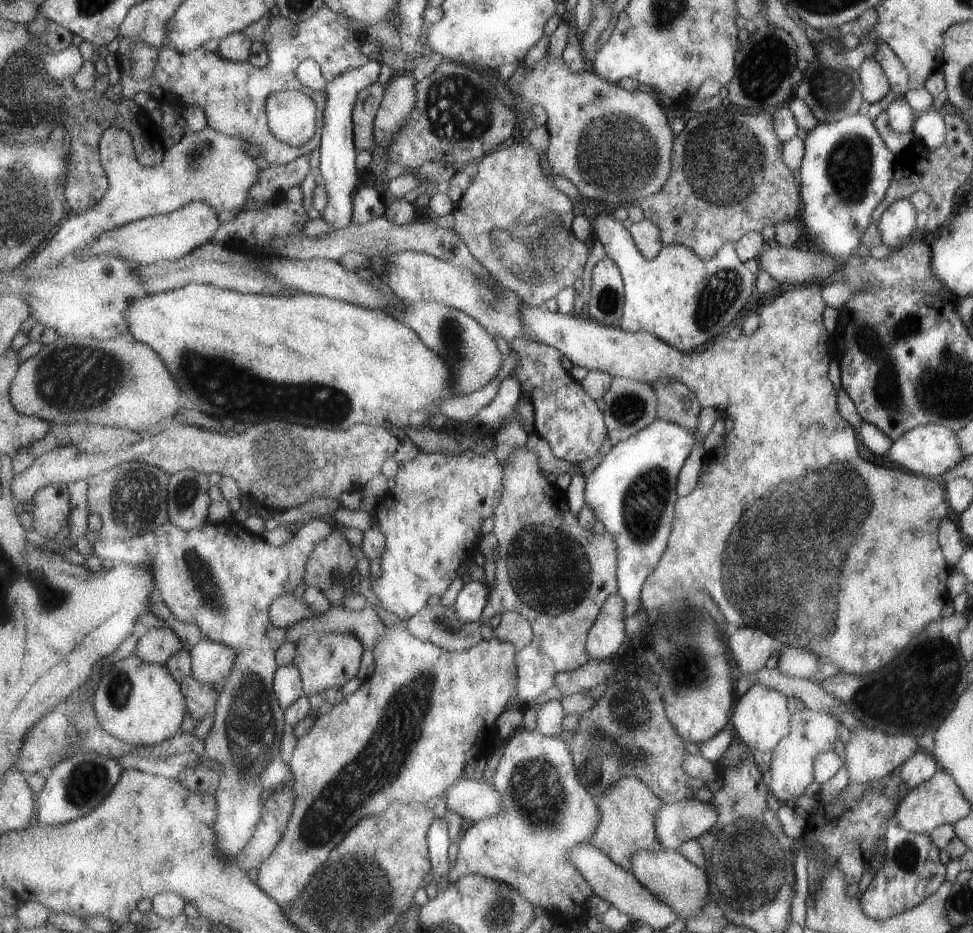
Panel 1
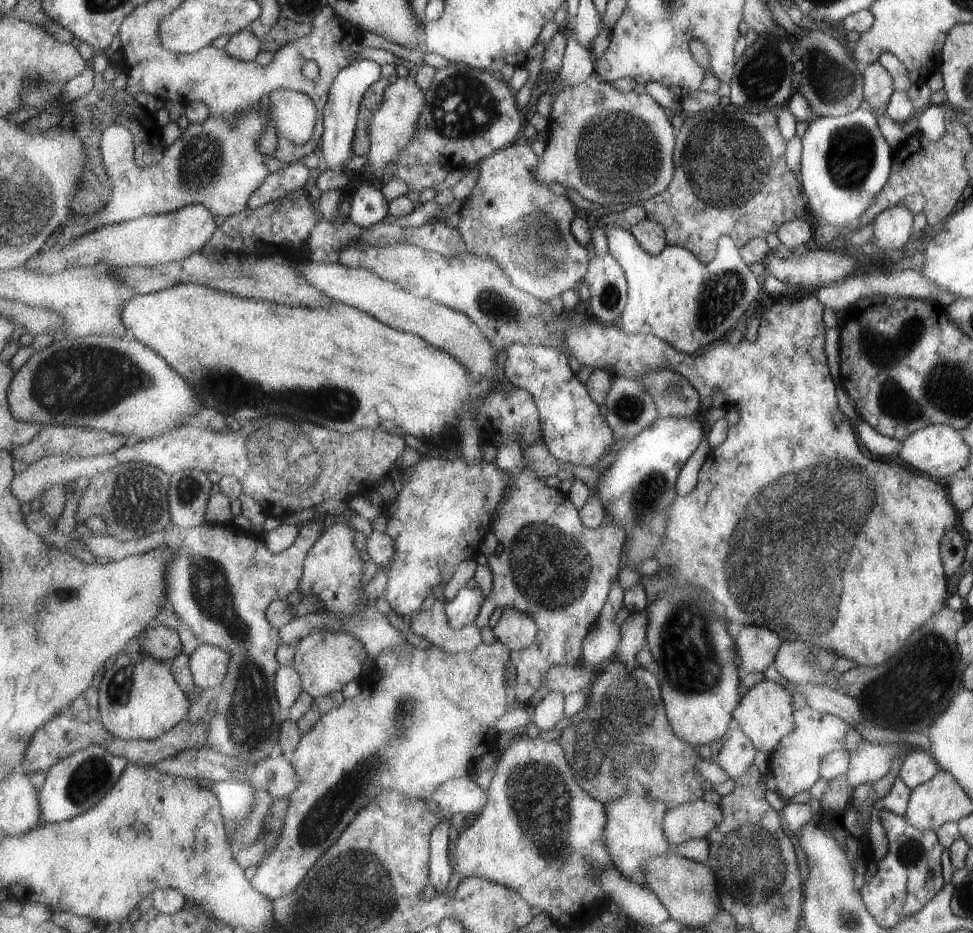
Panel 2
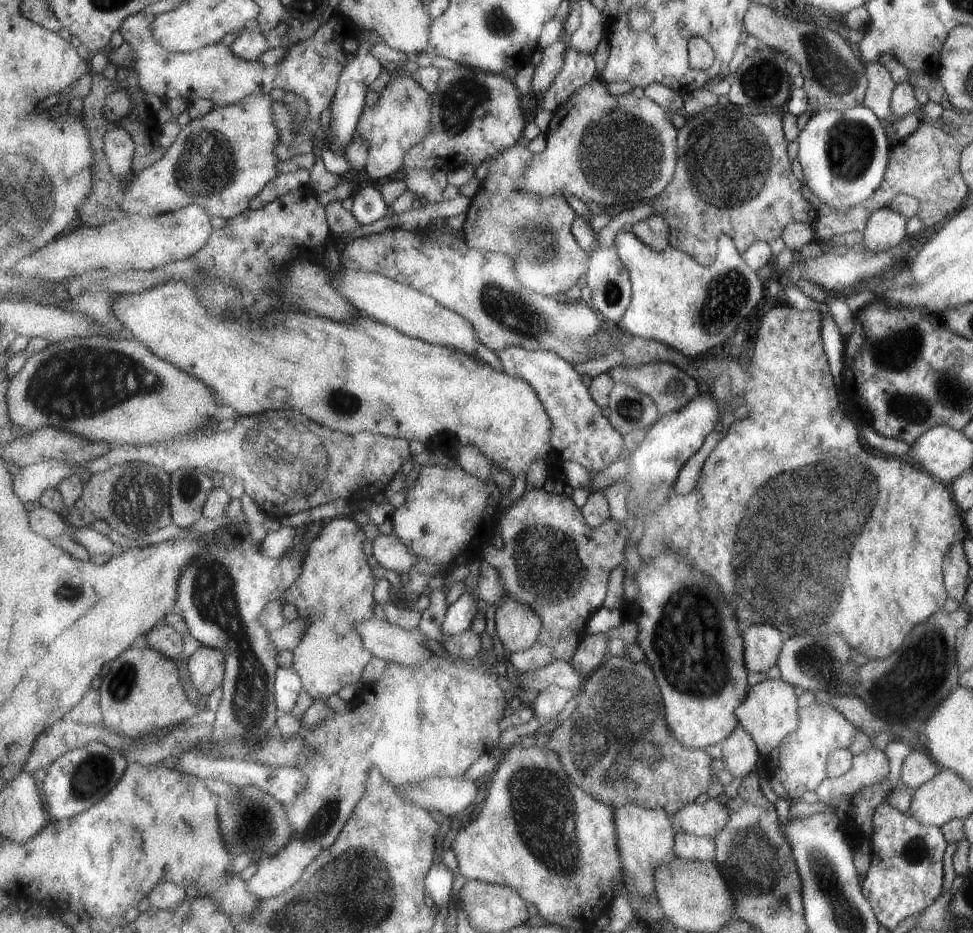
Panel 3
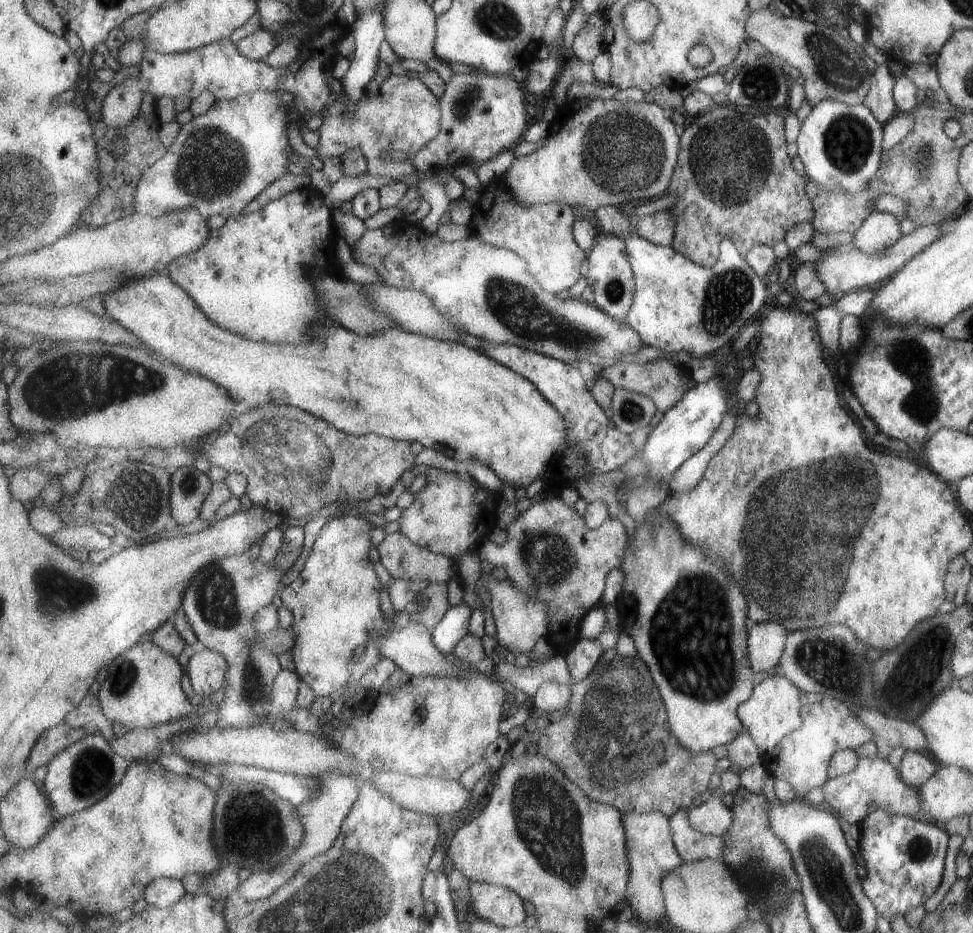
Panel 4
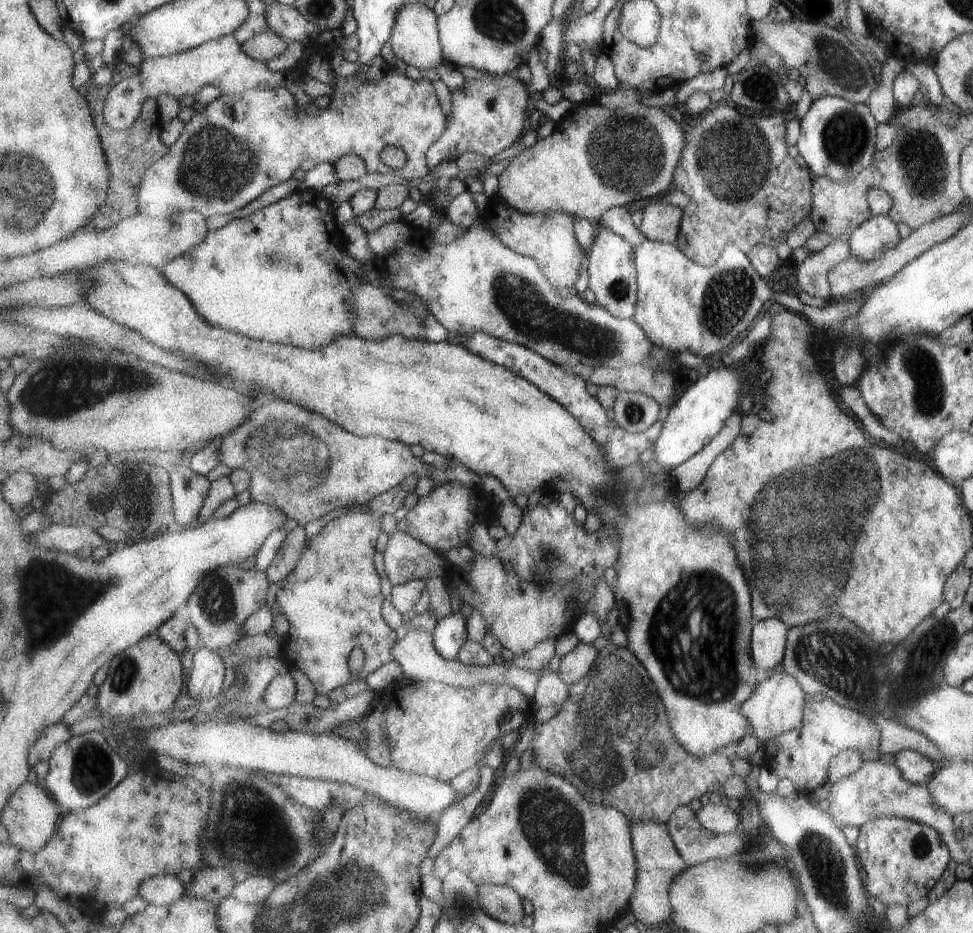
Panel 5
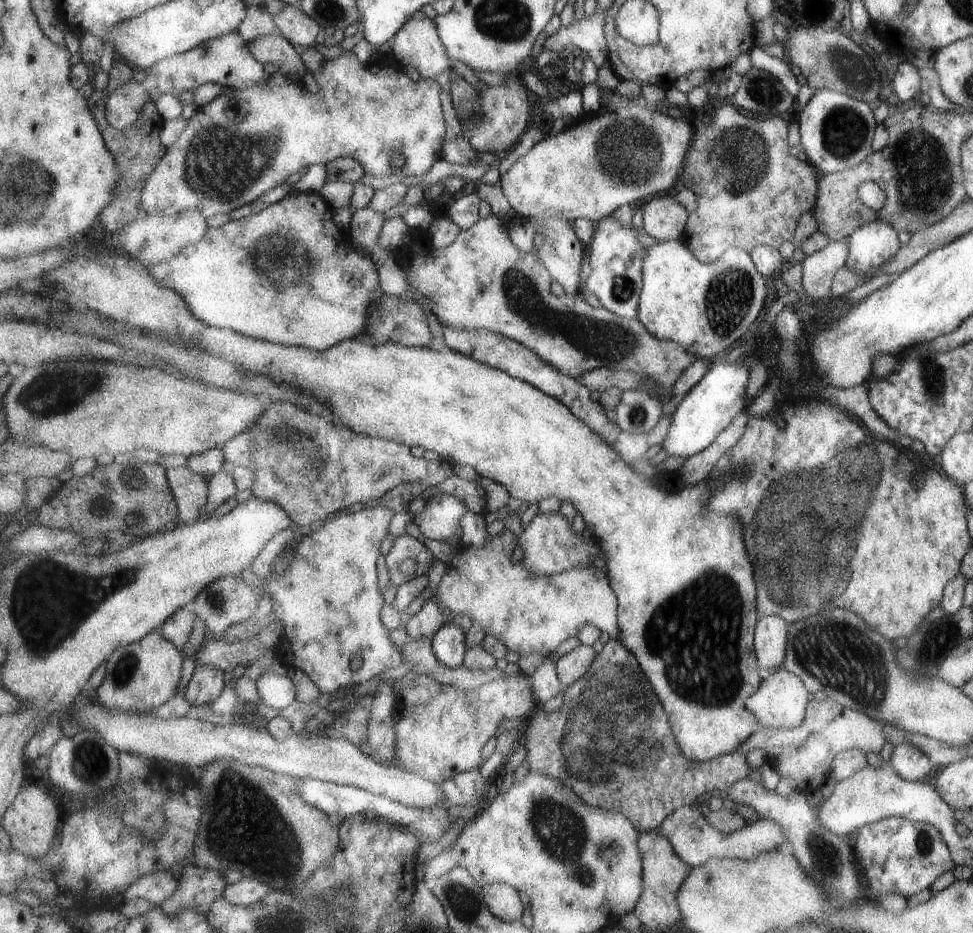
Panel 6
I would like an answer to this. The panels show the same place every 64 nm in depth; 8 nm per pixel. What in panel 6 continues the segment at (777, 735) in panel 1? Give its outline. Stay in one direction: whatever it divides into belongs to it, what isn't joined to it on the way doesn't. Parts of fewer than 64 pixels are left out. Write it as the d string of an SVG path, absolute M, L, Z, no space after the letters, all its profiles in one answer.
M779 668L779 670L769 672L765 676L763 684L759 686L759 690L755 690L755 694L751 694L751 698L747 698L745 706L759 720L759 728L789 730L789 728L797 728L803 722L809 702L811 702L811 694L803 686L801 678L797 678L795 674Z

